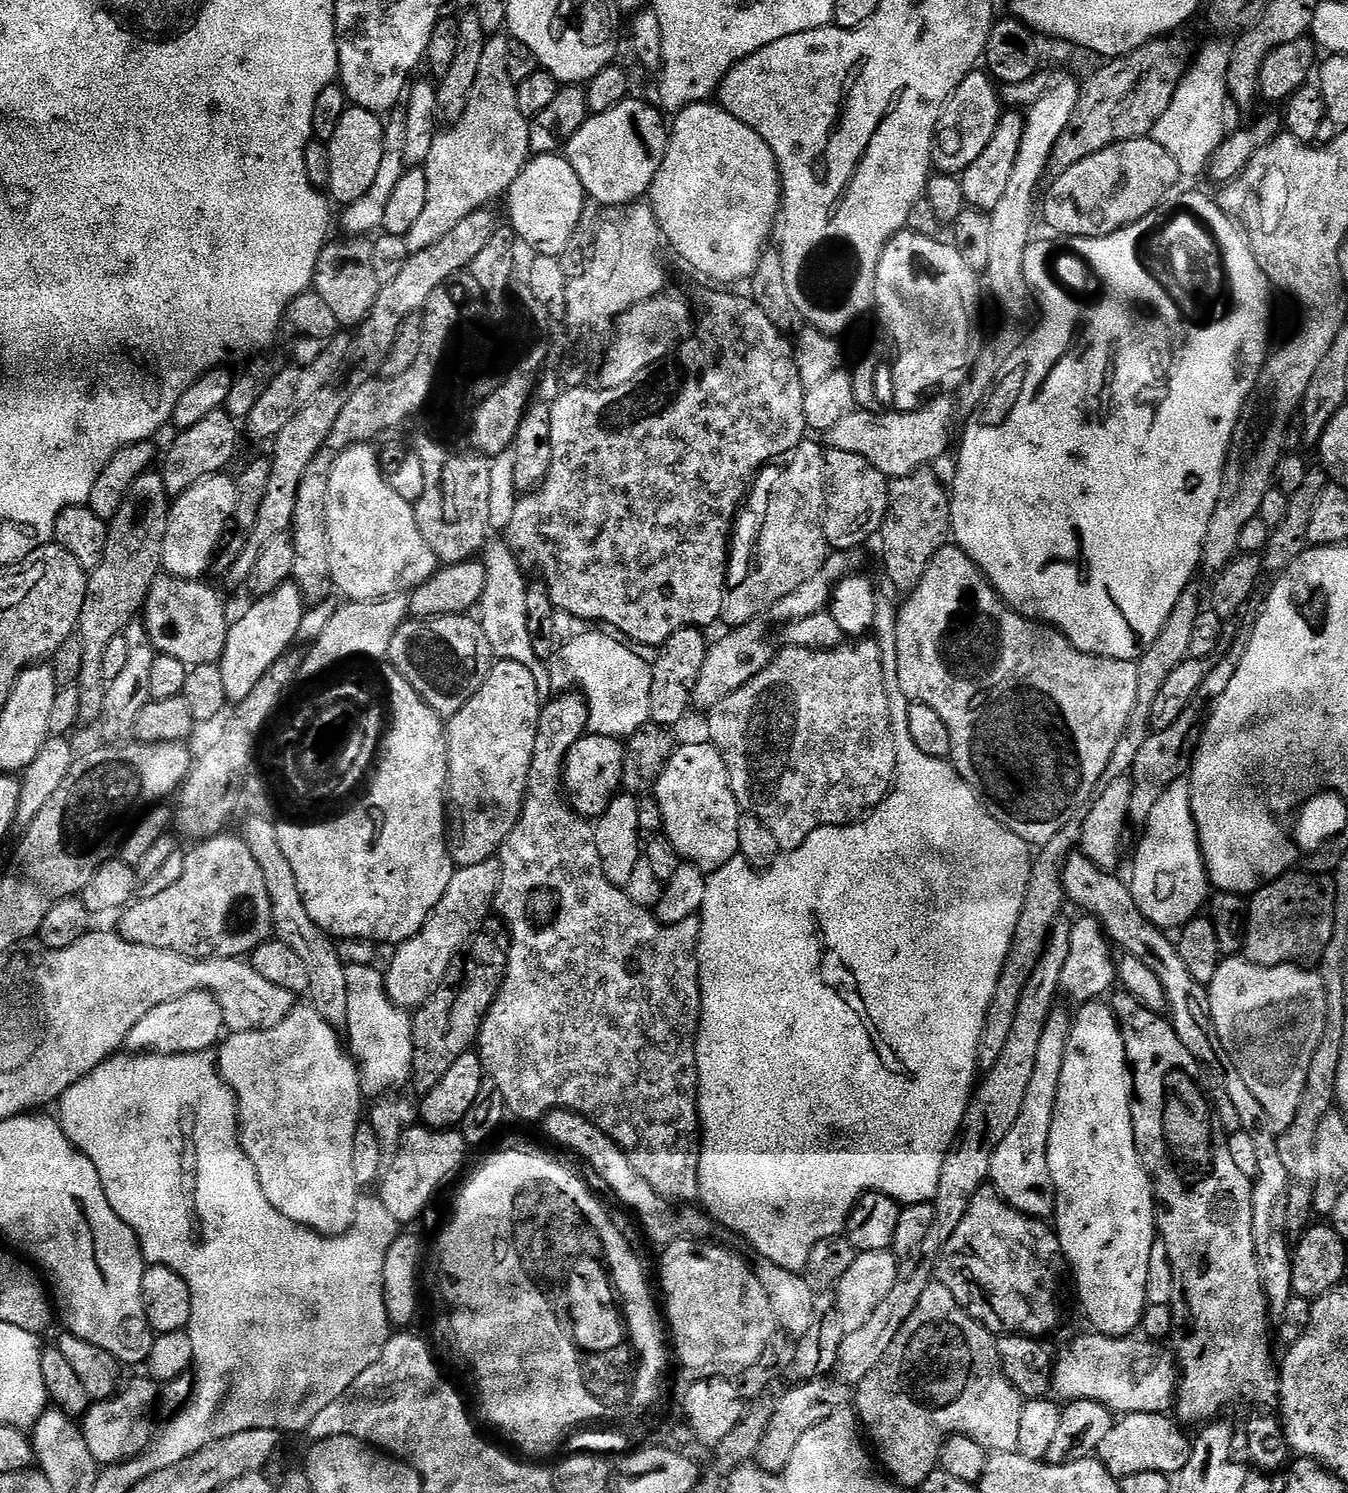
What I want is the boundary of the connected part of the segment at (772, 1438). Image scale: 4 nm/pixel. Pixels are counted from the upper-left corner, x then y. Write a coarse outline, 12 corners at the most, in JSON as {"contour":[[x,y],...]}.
{"contour":[[821,1374],[777,1402],[758,1446],[761,1471],[782,1474],[806,1433],[853,1403]]}

